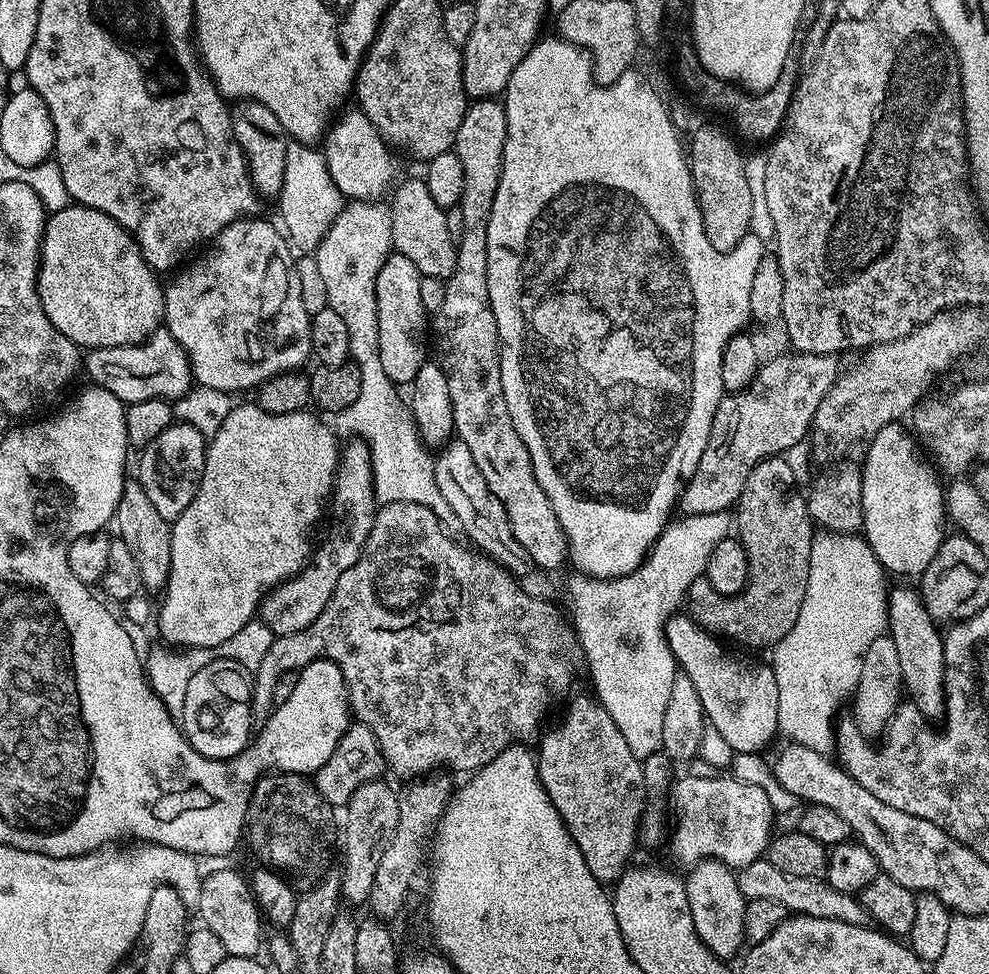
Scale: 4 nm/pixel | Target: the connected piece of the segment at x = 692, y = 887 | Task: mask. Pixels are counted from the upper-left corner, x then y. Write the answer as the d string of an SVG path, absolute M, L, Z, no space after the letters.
M701 860L691 865L689 876L684 880L686 898L690 902L690 914L694 930L708 951L717 958L729 958L746 944L744 934L744 910L746 901L738 890L736 872L720 860Z

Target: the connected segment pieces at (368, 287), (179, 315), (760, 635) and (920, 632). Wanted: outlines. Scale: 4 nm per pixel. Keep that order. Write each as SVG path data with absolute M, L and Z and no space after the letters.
M375 199L371 200L358 200L352 203L349 203L347 207L343 209L344 211L344 220L340 220L340 224L333 221L333 224L336 225L336 232L332 232L332 236L325 233L324 237L328 240L328 244L324 245L324 256L314 256L315 260L318 264L318 268L322 272L322 278L324 282L326 282L326 294L328 295L328 303L331 308L333 308L338 314L342 314L342 322L346 322L346 330L350 334L350 360L351 363L355 364L358 371L360 371L360 393L358 394L358 398L355 402L353 402L350 412L351 415L354 414L357 416L358 428L367 428L365 434L362 435L364 442L369 447L369 452L372 458L372 474L373 474L373 489L376 493L376 501L379 505L387 506L389 504L397 504L397 503L407 503L414 504L414 502L418 504L424 504L428 506L432 511L435 512L436 515L445 515L449 513L449 507L445 504L445 498L442 496L441 490L438 489L437 486L437 473L434 474L433 470L426 466L424 463L420 462L409 462L410 458L408 456L408 452L410 449L414 450L417 446L420 446L419 433L416 431L416 422L413 418L413 415L410 413L410 408L403 404L400 401L400 396L396 391L398 391L397 385L392 382L390 378L386 376L384 370L382 370L381 359L379 357L379 348L378 348L378 338L379 338L379 330L378 330L378 310L376 309L376 279L379 276L379 271L382 270L382 266L385 260L389 257L390 253L393 251L392 246L392 225L390 223L390 208L387 203L384 204L376 204Z
M241 218L235 220L232 224L228 224L221 232L216 233L212 249L197 262L193 268L188 268L185 272L180 272L176 276L176 281L165 287L164 294L164 326L169 334L180 344L182 350L185 351L189 360L189 366L192 368L192 379L195 383L202 387L212 387L214 390L224 391L226 393L235 393L235 388L252 388L264 383L265 380L283 373L286 365L280 360L264 360L264 340L268 340L272 336L272 332L276 336L284 336L284 344L288 348L292 348L296 344L296 339L307 341L310 336L310 315L303 305L302 290L300 289L299 278L296 276L293 265L288 264L286 257L280 253L280 248L276 243L279 242L280 236L267 224L264 220L248 220L249 218Z
M783 455L759 461L750 470L740 499L734 505L734 528L740 531L738 539L748 559L747 584L737 596L718 594L705 575L690 586L687 611L701 628L721 641L733 640L733 645L744 650L768 650L798 622L798 610L802 610L806 594L814 521L808 514L805 497L792 493L797 484L798 479Z
M893 587L888 593L888 630L894 646L898 646L898 666L904 679L902 688L911 707L923 714L925 721L939 721L944 714L944 638L937 623L920 601L915 587Z

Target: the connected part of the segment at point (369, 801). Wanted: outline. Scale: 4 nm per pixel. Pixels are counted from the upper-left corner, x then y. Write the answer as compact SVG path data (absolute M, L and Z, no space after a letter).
M384 778L367 780L349 798L346 811L348 821L344 824L344 868L342 867L342 896L352 904L363 905L368 899L374 872L382 867L380 855L386 852L389 832L398 824L399 795Z

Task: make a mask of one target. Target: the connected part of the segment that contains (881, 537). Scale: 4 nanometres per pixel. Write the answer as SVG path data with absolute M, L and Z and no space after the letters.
M901 423L888 424L873 434L867 443L868 450L864 464L861 467L862 502L860 506L863 512L861 524L862 535L871 546L872 553L878 558L887 573L900 576L919 577L926 566L930 564L938 547L944 541L948 517L945 505L945 493L943 485L939 484L937 471L933 465L924 460L921 447L915 437L902 428Z

